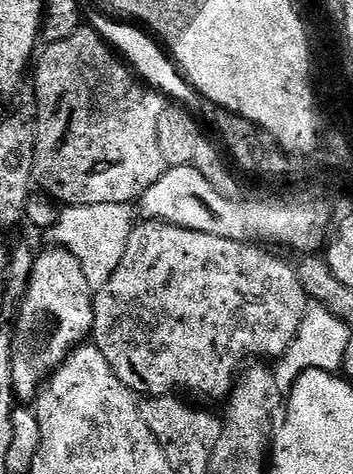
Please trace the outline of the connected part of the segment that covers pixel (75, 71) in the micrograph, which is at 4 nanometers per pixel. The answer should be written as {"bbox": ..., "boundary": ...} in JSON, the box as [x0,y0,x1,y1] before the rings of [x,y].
{"bbox":[32,25,167,207],"boundary":[[[83,25],[78,28],[76,33],[72,33],[72,37],[64,37],[64,41],[46,43],[41,48],[36,59],[36,66],[32,71],[35,95],[33,98],[36,100],[36,157],[34,158],[33,182],[37,186],[39,183],[42,186],[39,188],[51,199],[68,207],[75,207],[76,205],[116,205],[117,203],[133,204],[135,201],[141,200],[142,194],[152,185],[156,185],[156,181],[160,181],[160,177],[166,172],[167,168],[164,153],[160,153],[160,141],[156,137],[156,121],[160,121],[160,113],[167,107],[167,100],[157,90],[147,86],[141,78],[136,77],[135,72],[115,54],[111,44],[99,32],[98,35],[89,25]]]}

